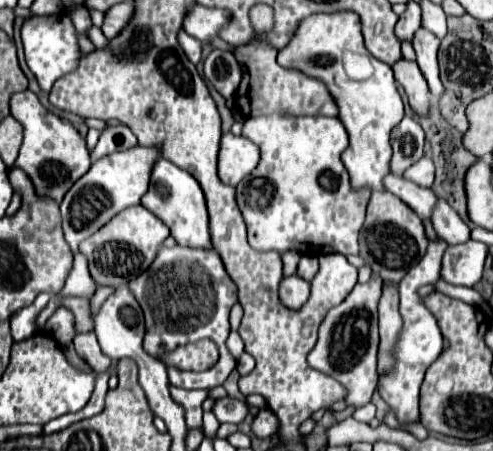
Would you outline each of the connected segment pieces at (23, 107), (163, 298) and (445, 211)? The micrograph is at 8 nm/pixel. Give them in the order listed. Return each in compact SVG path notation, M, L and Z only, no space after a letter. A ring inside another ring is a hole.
M31 90L13 94L9 104L11 116L25 128L25 140L17 160L13 162L13 168L19 166L23 172L29 174L37 194L45 194L51 196L55 202L61 202L63 194L89 170L91 162L85 140L69 122L63 122L59 116L45 110Z
M161 248L153 264L129 282L129 290L137 298L143 316L145 316L145 338L143 348L149 356L161 358L173 348L183 346L187 342L197 342L201 338L209 338L219 346L219 360L207 372L181 372L175 366L167 364L167 376L173 386L179 388L213 388L221 386L231 370L235 368L235 358L229 354L225 340L229 336L229 310L237 302L237 286L227 276L221 258L215 250L199 250L199 248Z
M445 198L437 200L437 210L433 210L431 220L435 232L447 240L449 244L459 244L469 240L469 226L459 218L459 214L445 202Z

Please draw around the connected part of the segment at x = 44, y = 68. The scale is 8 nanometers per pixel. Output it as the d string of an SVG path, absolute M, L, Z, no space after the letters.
M35 16L25 20L21 28L21 38L25 46L25 60L29 70L35 74L39 88L49 94L53 82L61 78L67 72L73 72L77 68L81 50L77 46L77 36L75 36L75 26L71 24L69 16Z

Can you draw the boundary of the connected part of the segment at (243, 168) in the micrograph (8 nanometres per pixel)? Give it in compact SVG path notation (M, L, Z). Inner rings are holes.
M231 132L221 136L221 146L219 146L219 160L217 160L217 174L223 184L227 186L237 186L259 162L259 148L249 142L243 136L233 136Z

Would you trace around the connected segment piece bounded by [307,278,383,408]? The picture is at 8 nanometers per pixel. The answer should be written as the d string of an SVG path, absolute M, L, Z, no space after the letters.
M371 278L367 284L357 284L339 306L331 308L319 326L315 348L307 356L311 368L335 378L345 386L347 408L369 404L377 388L377 304L381 298L381 284L381 278Z

